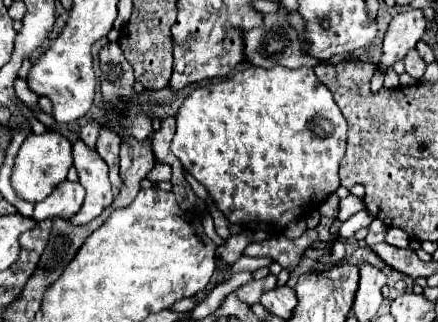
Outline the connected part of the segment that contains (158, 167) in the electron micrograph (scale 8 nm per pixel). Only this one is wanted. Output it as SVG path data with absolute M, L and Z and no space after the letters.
M155 163L155 167L147 173L149 181L171 181L171 165L163 165L163 163Z

